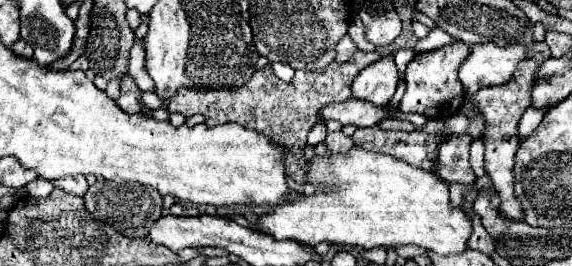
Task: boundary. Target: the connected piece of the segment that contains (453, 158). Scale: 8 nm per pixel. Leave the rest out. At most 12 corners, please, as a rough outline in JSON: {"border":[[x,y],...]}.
{"border":[[468,135],[440,145],[436,173],[444,181],[472,185]]}

